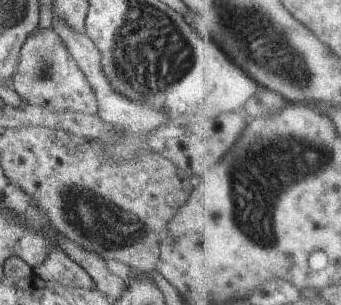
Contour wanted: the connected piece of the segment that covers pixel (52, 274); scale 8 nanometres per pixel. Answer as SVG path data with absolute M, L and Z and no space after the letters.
M57 244L48 248L44 262L34 266L31 269L31 274L42 281L56 281L62 286L95 289L93 280L84 268L70 259Z

